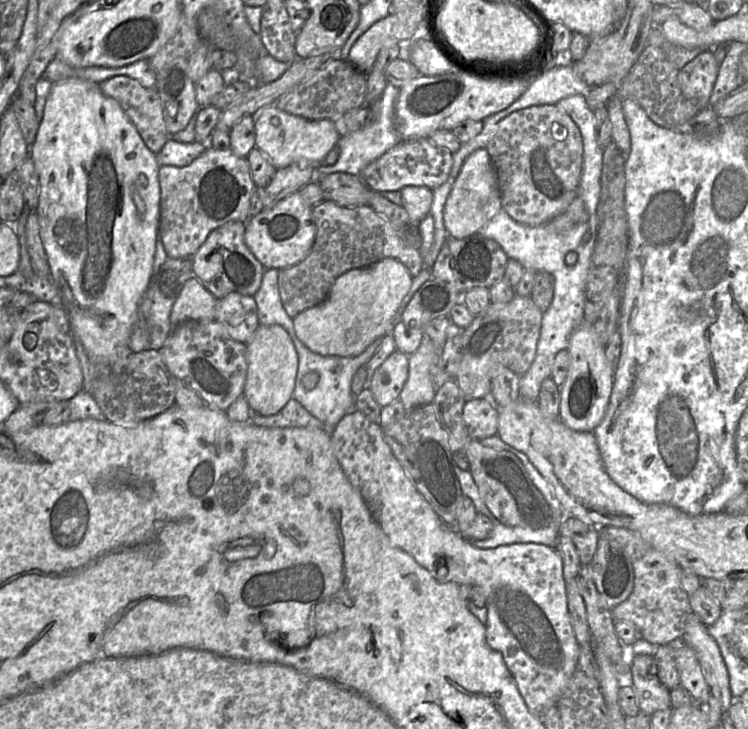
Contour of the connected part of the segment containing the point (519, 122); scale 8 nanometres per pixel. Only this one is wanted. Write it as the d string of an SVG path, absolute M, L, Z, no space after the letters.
M556 105L531 106L506 116L486 146L496 171L502 208L516 222L540 226L563 213L578 196L583 168L583 141L577 125Z

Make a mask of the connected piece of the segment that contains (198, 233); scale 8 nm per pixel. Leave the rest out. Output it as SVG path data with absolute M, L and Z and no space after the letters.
M209 147L188 166L160 166L159 184L161 195L158 232L169 258L193 256L211 231L228 222L247 222L250 218L250 200L256 185L246 157L237 156L230 148L217 150Z

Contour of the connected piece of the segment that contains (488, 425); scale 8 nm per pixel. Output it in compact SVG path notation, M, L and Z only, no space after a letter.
M490 397L465 402L463 420L470 439L483 440L498 434L498 412Z

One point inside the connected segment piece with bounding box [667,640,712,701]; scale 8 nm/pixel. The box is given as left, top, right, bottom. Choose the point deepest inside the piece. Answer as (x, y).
(692, 679)

